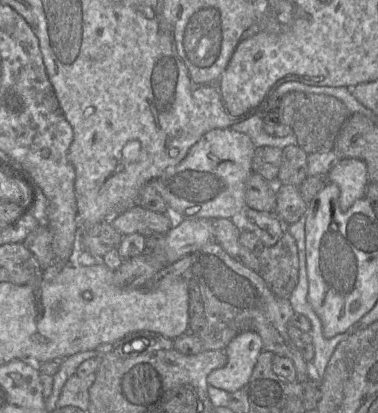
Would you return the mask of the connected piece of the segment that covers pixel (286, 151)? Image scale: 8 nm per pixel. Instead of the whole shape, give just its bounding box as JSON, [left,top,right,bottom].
[277,144,307,187]

